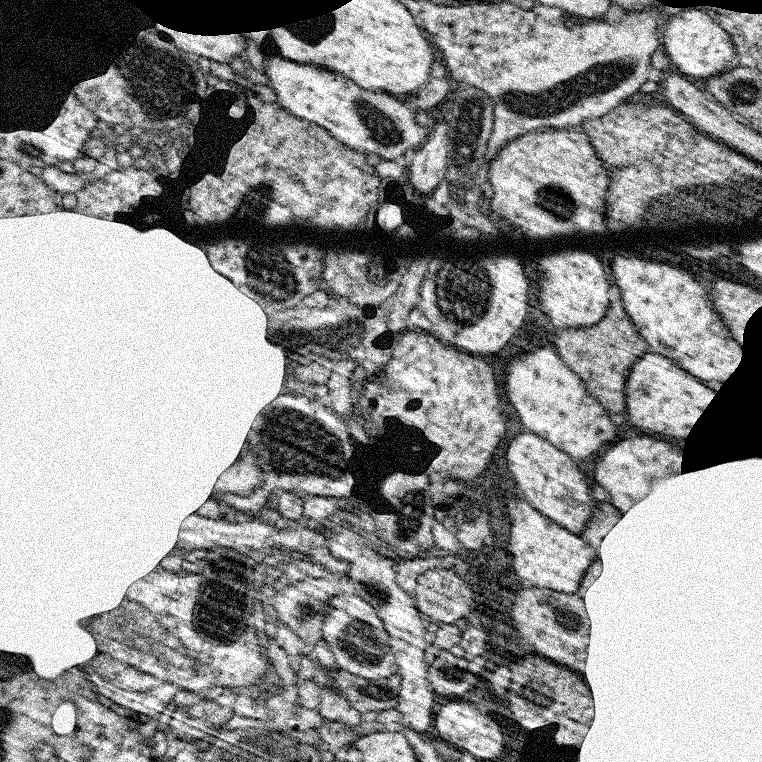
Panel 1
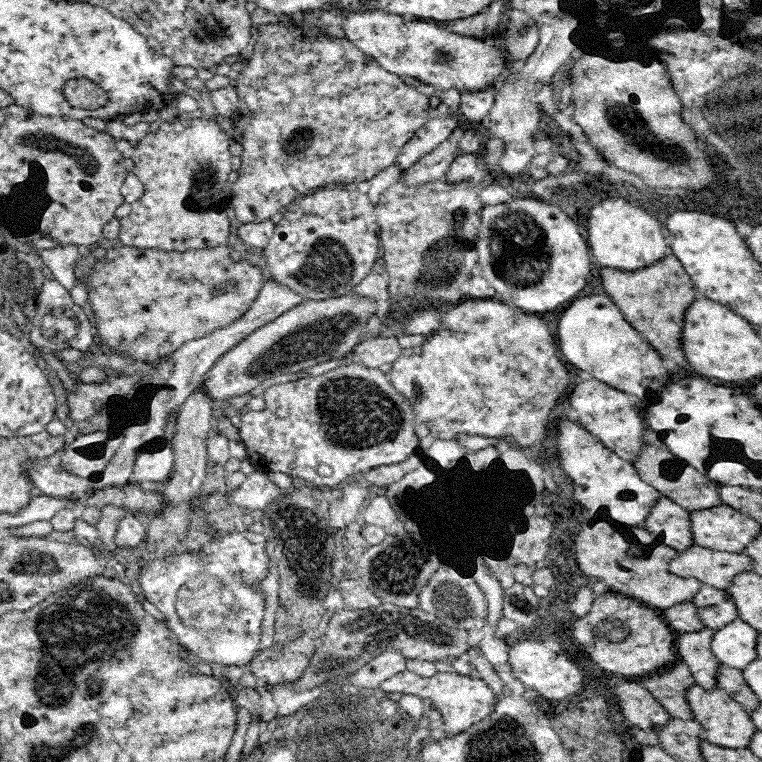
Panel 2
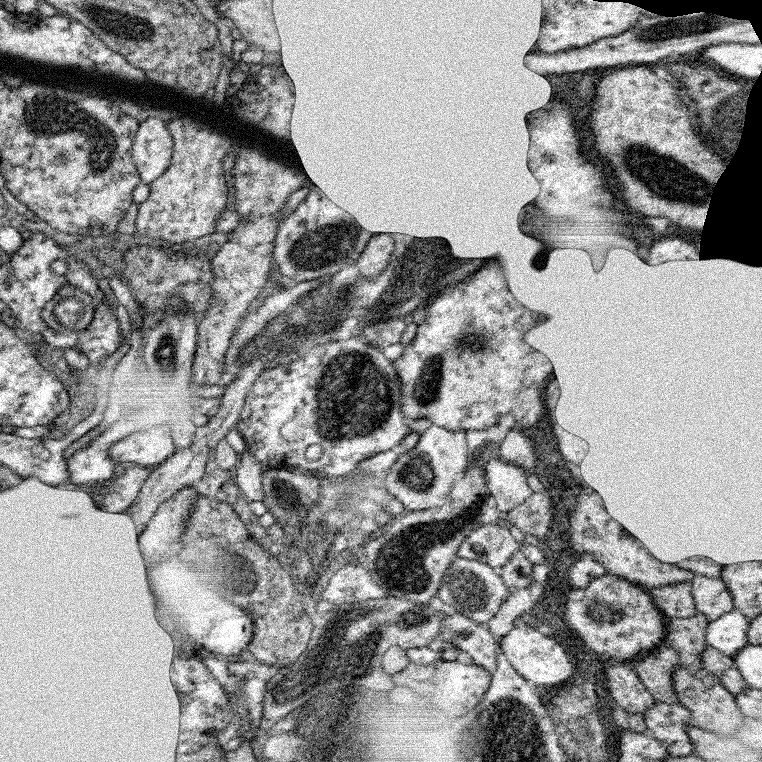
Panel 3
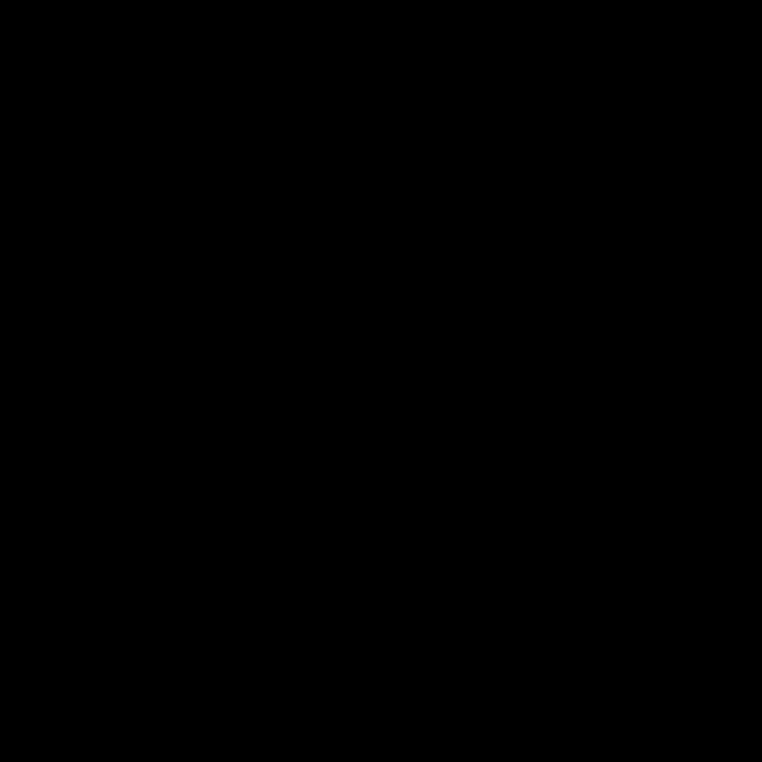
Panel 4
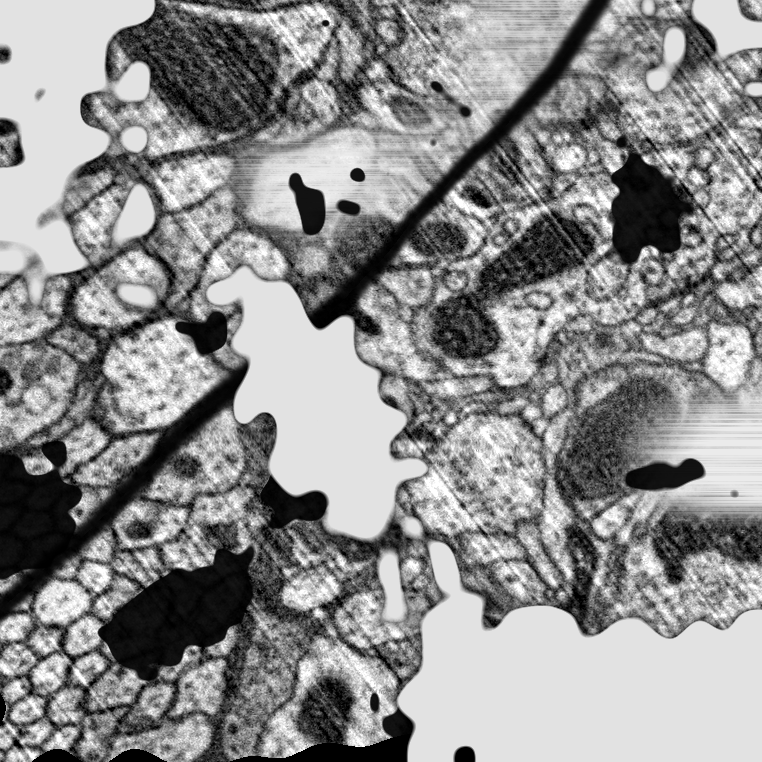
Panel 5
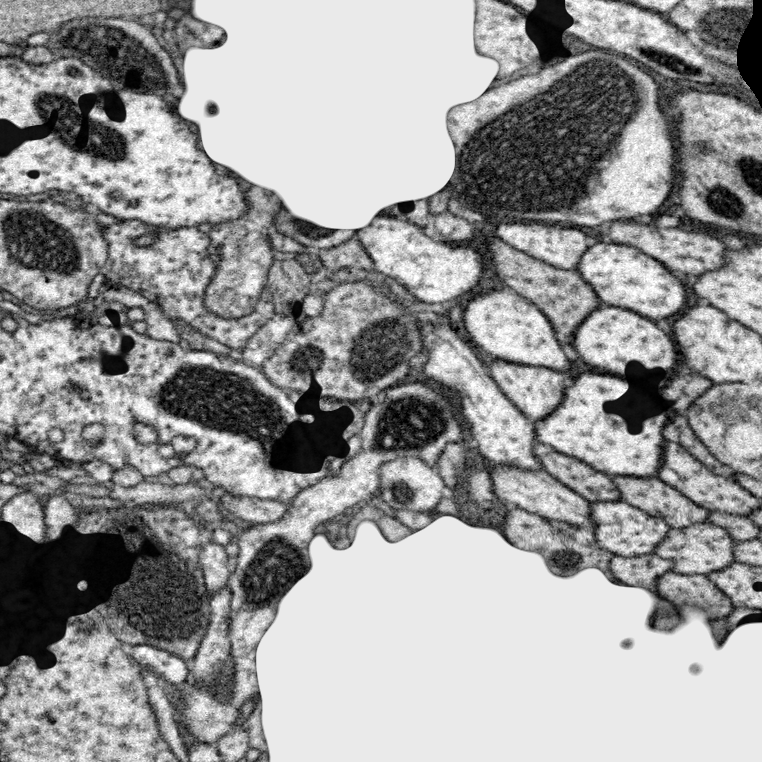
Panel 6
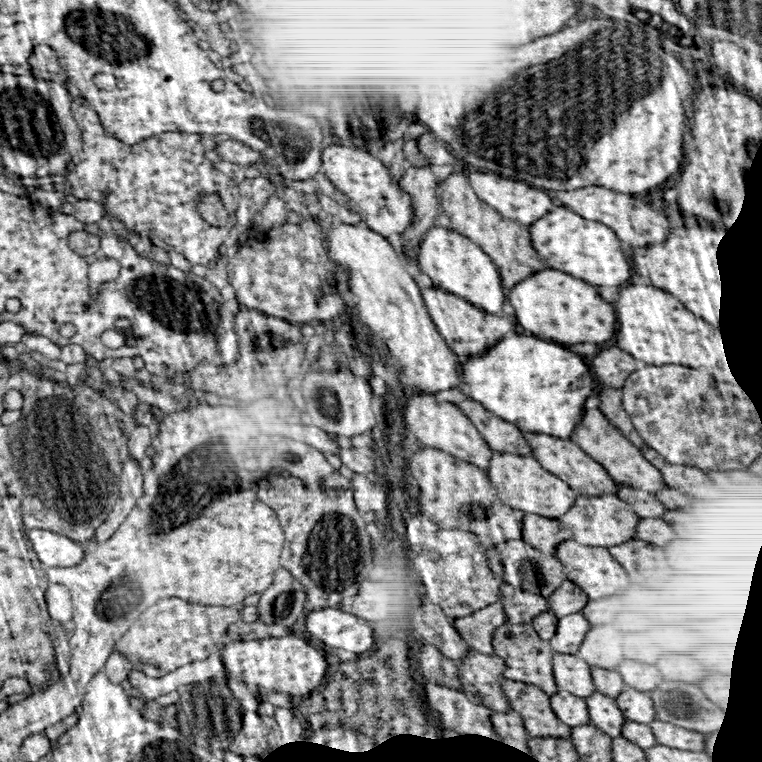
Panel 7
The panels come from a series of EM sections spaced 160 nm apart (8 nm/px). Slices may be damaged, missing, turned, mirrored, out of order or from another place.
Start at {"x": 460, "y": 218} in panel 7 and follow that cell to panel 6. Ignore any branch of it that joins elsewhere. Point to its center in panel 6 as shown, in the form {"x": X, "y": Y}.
{"x": 565, "y": 297}

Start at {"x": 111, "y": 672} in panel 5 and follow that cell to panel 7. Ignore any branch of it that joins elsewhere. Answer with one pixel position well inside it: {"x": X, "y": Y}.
{"x": 530, "y": 703}

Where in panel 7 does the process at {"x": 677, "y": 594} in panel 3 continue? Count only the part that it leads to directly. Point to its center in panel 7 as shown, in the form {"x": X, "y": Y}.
{"x": 517, "y": 563}

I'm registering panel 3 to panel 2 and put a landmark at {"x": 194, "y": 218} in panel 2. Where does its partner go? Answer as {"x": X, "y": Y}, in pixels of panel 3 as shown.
{"x": 204, "y": 192}

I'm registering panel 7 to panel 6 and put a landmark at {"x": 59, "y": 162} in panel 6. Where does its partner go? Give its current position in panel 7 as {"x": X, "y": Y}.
{"x": 53, "y": 37}

